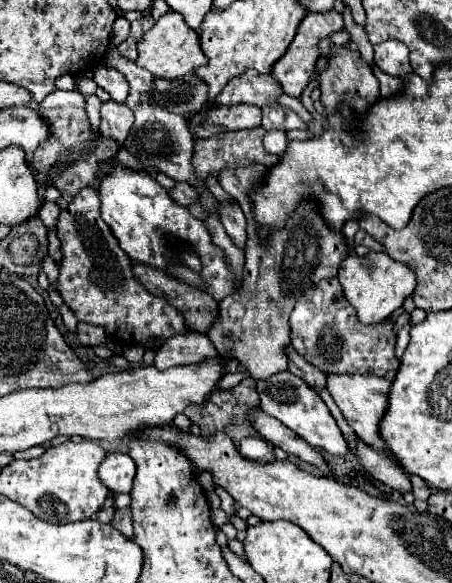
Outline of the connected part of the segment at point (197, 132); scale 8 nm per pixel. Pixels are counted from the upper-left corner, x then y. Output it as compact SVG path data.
M232 104L232 106L218 106L204 114L204 122L198 120L200 114L192 118L190 132L196 138L210 138L220 132L232 132L242 128L256 128L262 124L262 110L252 104Z

